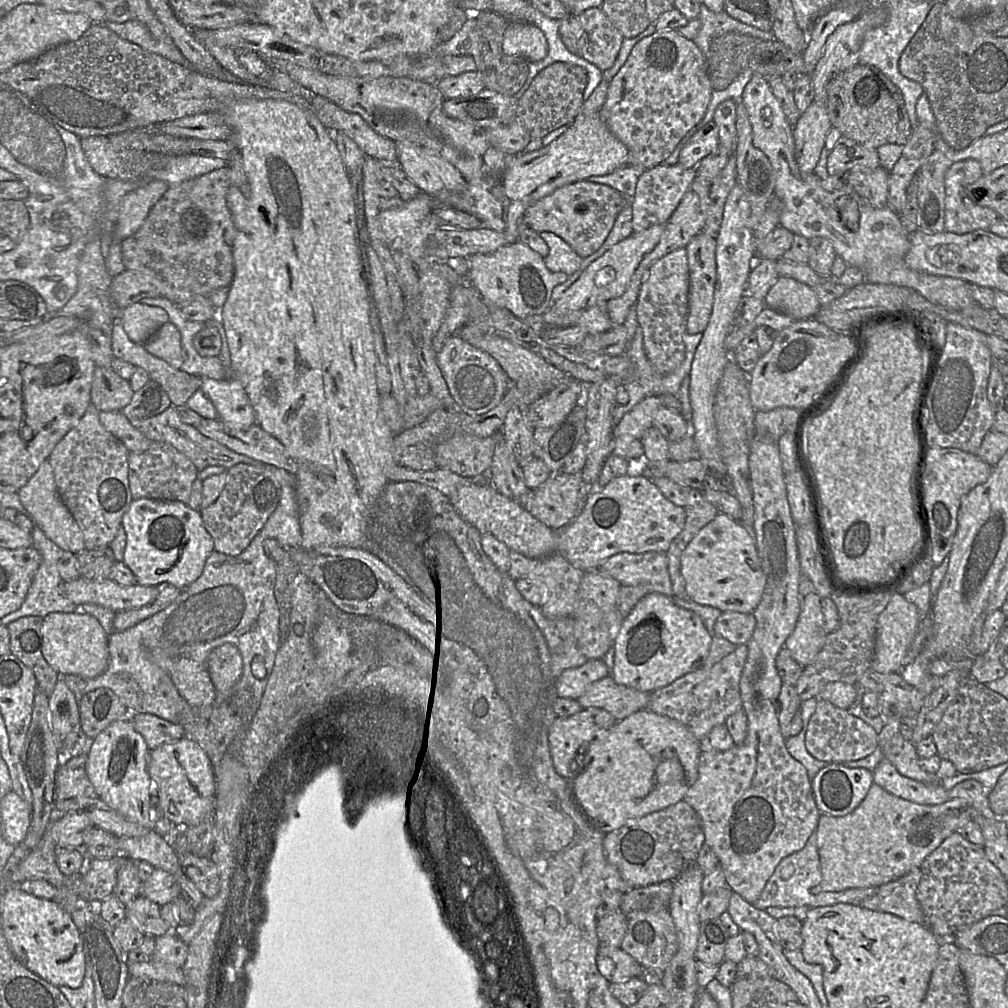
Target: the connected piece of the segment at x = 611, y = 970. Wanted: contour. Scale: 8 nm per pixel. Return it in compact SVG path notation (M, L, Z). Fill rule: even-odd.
M600 946L596 964L599 972L611 983L644 977L646 971L620 947Z

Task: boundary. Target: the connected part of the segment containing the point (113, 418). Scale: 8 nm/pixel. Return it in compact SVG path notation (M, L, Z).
M122 411L100 412L100 421L130 452L143 452L152 443L152 440L139 431Z

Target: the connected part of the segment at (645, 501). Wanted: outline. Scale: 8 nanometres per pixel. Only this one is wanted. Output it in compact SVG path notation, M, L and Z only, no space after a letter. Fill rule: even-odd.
M628 473L602 487L596 486L575 519L559 529L548 527L519 501L504 496L486 483L460 486L449 499L464 521L482 534L492 534L511 551L529 558L559 553L583 571L595 570L602 561L622 552L666 552L686 521L685 508L669 501L652 478Z

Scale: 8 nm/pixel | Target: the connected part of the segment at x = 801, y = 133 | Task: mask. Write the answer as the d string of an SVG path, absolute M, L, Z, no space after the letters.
M812 103L793 126L797 164L801 175L812 173L819 162L832 125L825 105Z

